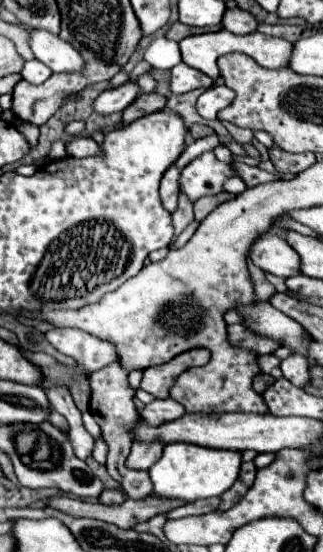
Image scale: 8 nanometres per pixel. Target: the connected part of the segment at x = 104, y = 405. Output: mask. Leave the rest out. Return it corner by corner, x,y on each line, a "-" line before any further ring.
117,361
111,363
109,367
105,367
105,371
97,371
97,375
89,375
91,381
91,413
95,417
95,421
99,423
101,431
103,431
103,439
109,447
109,455
107,455
107,471
109,475
123,487
123,491
127,493
129,499
145,499
149,495
153,495
153,483
149,479
147,471
137,471
137,469
129,469
125,465
131,445
133,445
133,427
139,423
139,413
133,405
133,395
135,391
127,385
127,375
125,371
121,371
121,367
117,367

